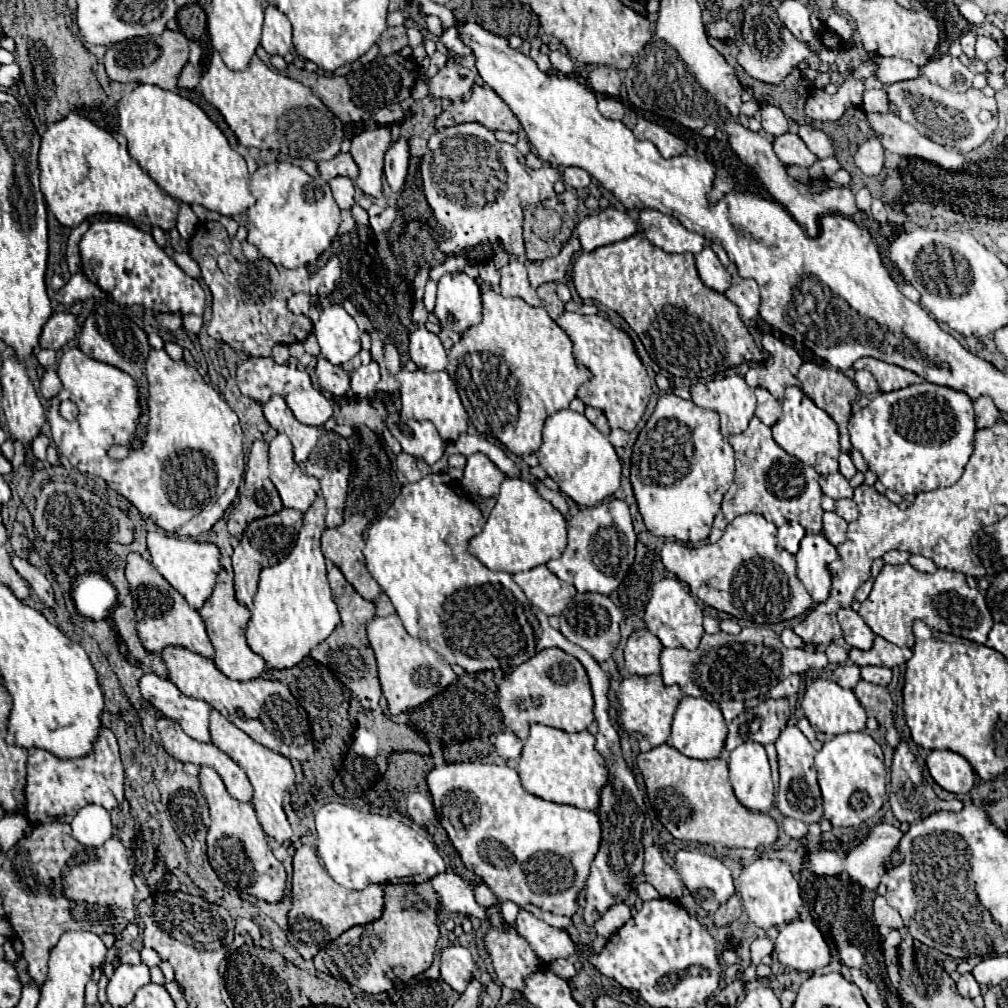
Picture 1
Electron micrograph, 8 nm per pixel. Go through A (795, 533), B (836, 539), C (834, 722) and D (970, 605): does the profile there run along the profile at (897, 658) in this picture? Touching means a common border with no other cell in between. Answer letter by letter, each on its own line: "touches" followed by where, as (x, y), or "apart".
A: apart
B: apart
C: apart
D: touches (892, 642)

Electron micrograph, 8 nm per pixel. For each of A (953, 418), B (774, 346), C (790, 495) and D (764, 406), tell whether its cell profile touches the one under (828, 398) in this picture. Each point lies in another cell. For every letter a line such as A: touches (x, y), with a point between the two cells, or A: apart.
A: touches (849, 433)
B: touches (797, 375)
C: apart
D: apart

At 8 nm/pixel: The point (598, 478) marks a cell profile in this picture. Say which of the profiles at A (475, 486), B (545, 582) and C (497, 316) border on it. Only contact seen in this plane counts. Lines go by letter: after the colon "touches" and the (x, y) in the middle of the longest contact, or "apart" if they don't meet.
A: apart
B: apart
C: touches (544, 422)

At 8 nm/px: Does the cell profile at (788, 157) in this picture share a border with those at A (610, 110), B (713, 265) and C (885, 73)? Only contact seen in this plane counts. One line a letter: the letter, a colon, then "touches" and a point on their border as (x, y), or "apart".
A: apart
B: apart
C: apart

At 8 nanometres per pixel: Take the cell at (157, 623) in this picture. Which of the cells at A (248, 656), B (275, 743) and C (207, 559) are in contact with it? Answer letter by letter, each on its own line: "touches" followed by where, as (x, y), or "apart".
A: touches (207, 633)
B: touches (186, 648)
C: touches (172, 586)

